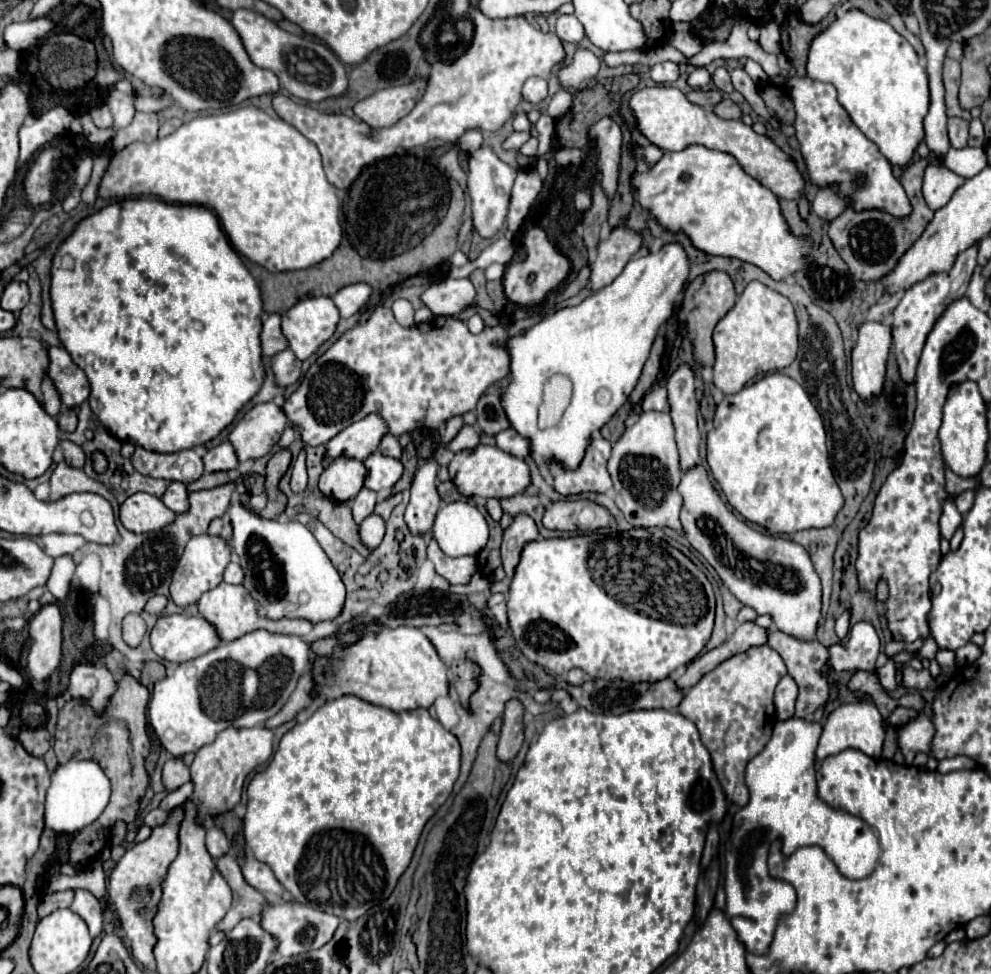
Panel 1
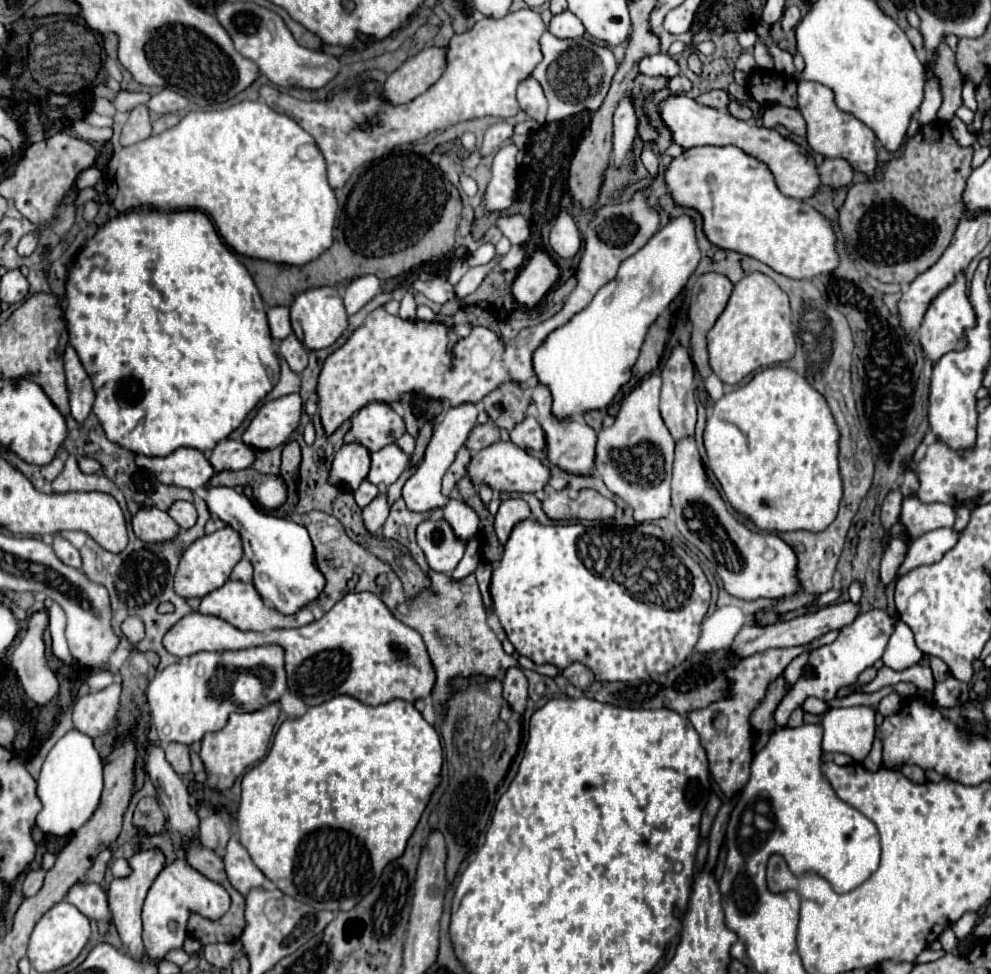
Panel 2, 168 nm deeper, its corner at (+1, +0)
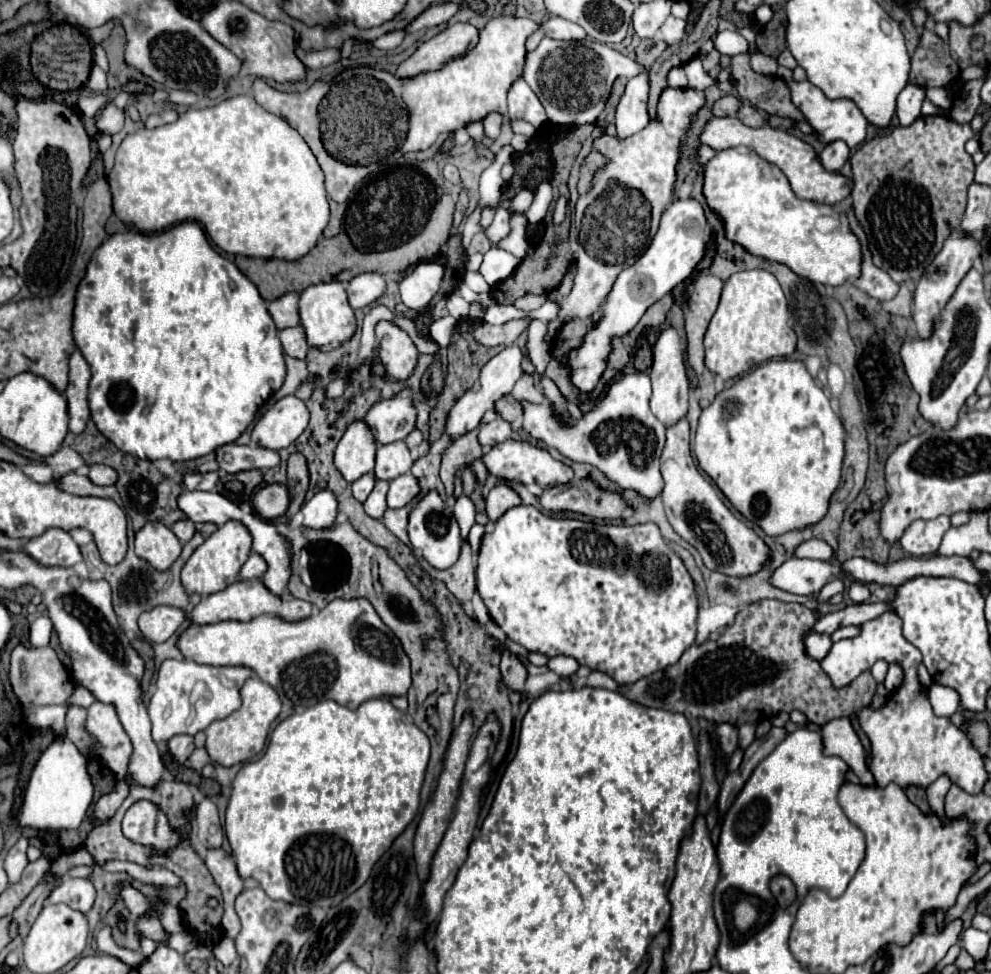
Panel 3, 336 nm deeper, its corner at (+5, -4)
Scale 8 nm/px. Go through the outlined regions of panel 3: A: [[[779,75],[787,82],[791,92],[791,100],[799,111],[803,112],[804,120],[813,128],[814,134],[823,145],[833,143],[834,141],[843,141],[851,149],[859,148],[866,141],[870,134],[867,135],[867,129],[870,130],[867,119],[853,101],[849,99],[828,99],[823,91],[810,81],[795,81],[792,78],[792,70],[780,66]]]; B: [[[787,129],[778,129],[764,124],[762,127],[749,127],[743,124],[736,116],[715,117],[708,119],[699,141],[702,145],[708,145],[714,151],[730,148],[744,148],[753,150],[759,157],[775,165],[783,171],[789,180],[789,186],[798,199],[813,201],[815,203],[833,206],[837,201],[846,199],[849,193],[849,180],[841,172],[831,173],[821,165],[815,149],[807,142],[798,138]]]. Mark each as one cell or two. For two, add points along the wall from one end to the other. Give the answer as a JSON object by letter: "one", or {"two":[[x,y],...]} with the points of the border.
{"A":"one","B":"one"}

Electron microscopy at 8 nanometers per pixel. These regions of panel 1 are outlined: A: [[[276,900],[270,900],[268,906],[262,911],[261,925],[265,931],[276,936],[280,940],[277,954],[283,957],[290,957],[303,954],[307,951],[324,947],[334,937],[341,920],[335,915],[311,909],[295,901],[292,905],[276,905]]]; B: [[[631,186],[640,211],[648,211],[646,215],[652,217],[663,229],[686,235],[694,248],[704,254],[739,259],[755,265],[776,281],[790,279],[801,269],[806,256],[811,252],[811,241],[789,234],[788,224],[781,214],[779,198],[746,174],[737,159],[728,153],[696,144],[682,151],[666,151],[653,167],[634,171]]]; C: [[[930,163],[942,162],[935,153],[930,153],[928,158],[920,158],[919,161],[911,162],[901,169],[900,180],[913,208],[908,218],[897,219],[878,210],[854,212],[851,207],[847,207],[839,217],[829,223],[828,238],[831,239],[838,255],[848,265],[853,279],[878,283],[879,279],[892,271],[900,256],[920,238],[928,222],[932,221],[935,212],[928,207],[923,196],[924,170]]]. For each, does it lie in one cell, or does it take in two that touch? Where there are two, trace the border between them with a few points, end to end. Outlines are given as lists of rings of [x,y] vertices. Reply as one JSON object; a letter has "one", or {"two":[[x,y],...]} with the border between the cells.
{"A":"one","B":"one","C":"one"}

